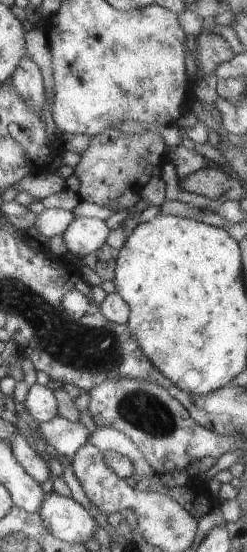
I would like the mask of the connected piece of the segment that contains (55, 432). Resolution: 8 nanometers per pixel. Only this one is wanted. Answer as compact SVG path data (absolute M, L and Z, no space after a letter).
M58 415L50 421L39 422L37 429L44 439L43 446L52 454L58 454L58 456L68 459L72 459L91 436L79 421L71 422Z

